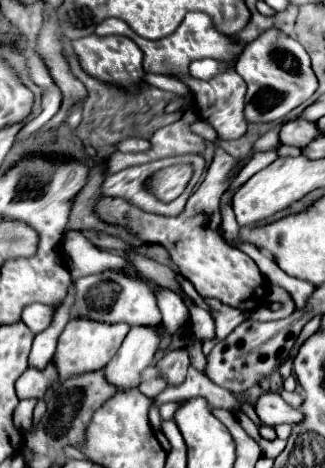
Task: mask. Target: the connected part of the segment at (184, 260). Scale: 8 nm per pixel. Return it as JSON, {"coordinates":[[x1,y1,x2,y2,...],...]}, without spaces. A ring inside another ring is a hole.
{"coordinates":[[198,118,192,124,192,132,196,132,198,136,202,136,204,140,214,144,214,158,206,168,204,180,194,190,194,194,188,198,188,204,182,214,172,216,172,218,158,216,158,214,150,214,150,212,144,212,144,210,132,206,128,200,106,198,106,196,100,198,100,202,96,206,96,214,106,222,128,226,132,232,138,234,138,238,142,242,162,244,170,252,172,260,178,264,180,274,194,284,194,288,198,290,200,296,218,298,220,302,234,306,242,312,252,312,263,305,260,303,267,292,266,280,260,274,254,260,250,256,246,256,242,250,228,246,222,240,220,232,216,230,216,228,220,228,220,220,222,220,220,208,218,208,220,196,228,188,228,184,235,179,235,175,230,176,230,170,236,166,236,160,232,156,228,156,220,146,216,146,216,132,212,126,208,126,208,122],[178,228,184,228,184,230,178,232]]}

